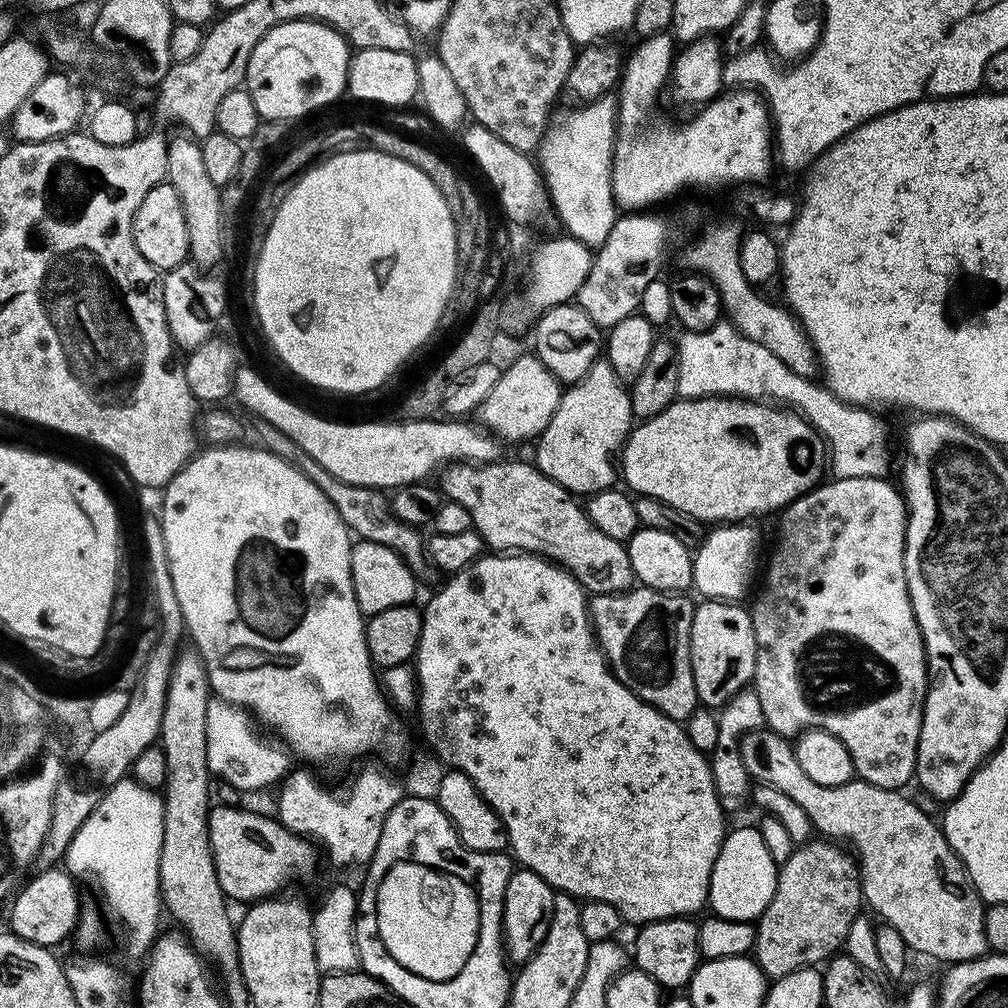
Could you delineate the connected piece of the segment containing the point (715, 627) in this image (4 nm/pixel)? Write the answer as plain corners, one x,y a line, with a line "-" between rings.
701,599
694,607
690,626
690,666
694,670
696,699
703,707
719,710
738,690
749,687
756,674
756,635
751,611
743,603
730,600

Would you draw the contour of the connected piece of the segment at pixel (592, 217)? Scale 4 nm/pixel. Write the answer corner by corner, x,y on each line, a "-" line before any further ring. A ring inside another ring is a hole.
609,94
600,100
594,100
591,104
576,106
576,109
561,122
560,125
549,127
544,133
544,139
540,142
538,149
538,166
543,173
546,173
546,195
550,201
551,207
556,208
556,216
564,223
563,231
574,237
578,242
582,242
590,249
598,249
606,242
606,238
610,238
610,230
614,230
614,222
618,215
618,205
614,194
612,193
612,152
616,149
616,105
618,103
615,95

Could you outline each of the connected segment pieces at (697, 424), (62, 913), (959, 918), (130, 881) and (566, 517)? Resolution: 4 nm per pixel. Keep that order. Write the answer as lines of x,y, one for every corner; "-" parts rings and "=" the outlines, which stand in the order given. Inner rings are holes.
700,396
697,400
677,398
657,416
641,419
629,432
628,439
624,441
624,447
618,453
618,472
622,480
629,484
627,487
637,497
649,496
658,499
663,503
676,507
680,512
692,516
695,520
701,522
709,520
709,525
720,526
725,522
748,522
753,519
751,516
764,516
767,512
779,513
787,508
793,500
806,492
811,492
826,476
826,445
824,437
799,412
788,406
777,406
772,402
746,400
731,396
=
53,866
37,871
35,874
36,877
33,875
11,897
12,913
8,916
9,922
12,923
10,931
12,935
26,942
34,942
43,948
55,949
56,944
62,943
67,936
69,939
75,933
82,907
80,892
72,881
75,879
63,867
=
761,730
759,732
749,732
740,742
740,753
742,754
742,762
746,762
746,768
752,777
759,783
774,786
774,790
782,790
782,794
786,794
786,798
791,798
793,802
798,802
798,806
802,806
802,810
806,810
806,814
810,814
810,822
813,829
821,837
827,838
832,842
843,842
851,848
854,853
857,865
860,870
860,889
864,891
863,903
873,908
871,911
875,913
883,923
894,926
894,930
898,930
898,934
902,934
902,938
907,942
909,949
913,953
921,952
924,956
933,956
936,960
945,960
945,965
951,966
961,964
967,960
978,960
981,956
989,951
986,942
986,934
984,933
984,909
986,907
981,900
978,890
973,886
972,879
968,877
968,871
964,869
964,864
956,856
955,850
950,846
950,842
944,836
944,829
939,823
936,824
929,813
922,811
916,804
915,799
908,800
903,795
903,791
894,788
879,788
873,784
868,784
865,780
853,778
847,780
842,786
818,786
818,782
814,782
806,774
806,770
802,770
802,765
798,763
793,745
789,743
785,737
780,736
771,730
=
131,778
117,782
113,788
104,793
98,806
82,822
78,834
70,842
63,863
72,874
81,872
84,876
93,876
100,892
104,895
103,907
112,911
112,916
124,927
124,936
128,939
128,948
134,955
143,957
151,949
153,940
158,935
156,927
162,916
160,898
160,855
162,854
162,830
164,829
164,801
159,791
142,786
=
501,458
491,464
470,464
467,462
457,462
449,464
443,469
444,477
438,481
438,487
445,497
454,502
458,502
458,506
464,507
470,514
472,519
472,527
480,533
485,545
493,553
496,554
531,554
534,556
543,556
545,560
559,564
560,567
565,568
566,571
578,581
584,588
585,593
595,594
601,596
602,594
610,594
611,592
626,592
629,588
633,587
634,577
632,575
632,567
630,566
630,558
628,557
628,549
621,541
609,538
607,534
602,534
602,530
598,530
598,526
594,526
594,522
590,522
587,511
582,507
581,501
577,499
573,493
566,491
558,482
554,482
550,478
546,478
540,471
536,469
535,463
528,462
523,464
520,460
507,460

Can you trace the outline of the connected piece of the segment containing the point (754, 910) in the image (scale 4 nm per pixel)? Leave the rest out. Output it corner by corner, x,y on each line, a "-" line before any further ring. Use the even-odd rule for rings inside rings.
759,827
736,828
725,835
722,846
718,850
718,858
714,862
714,870
710,878
708,887
707,907
715,915
727,920
747,920
755,922
760,919
760,915
770,906
770,898
774,898
776,889
776,877
778,875
778,865
774,858
770,858
770,850
766,850
766,845
762,842
762,834

